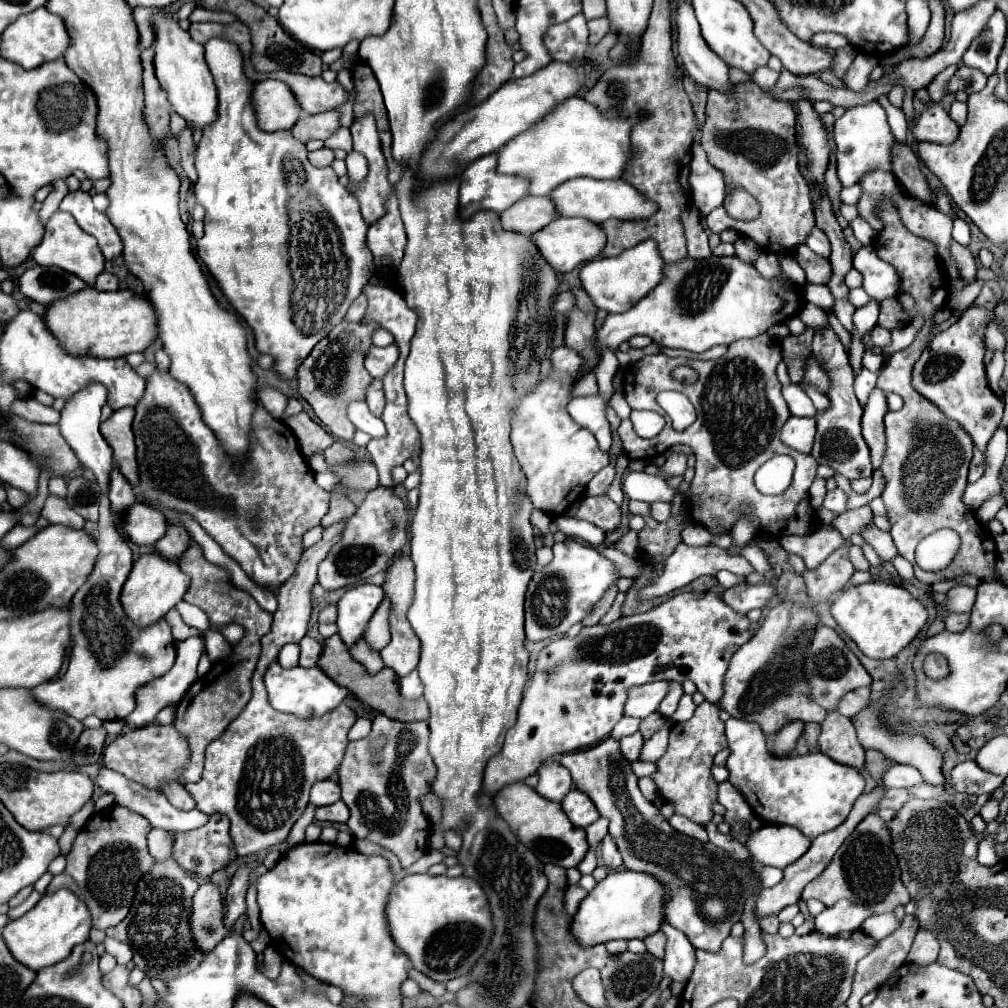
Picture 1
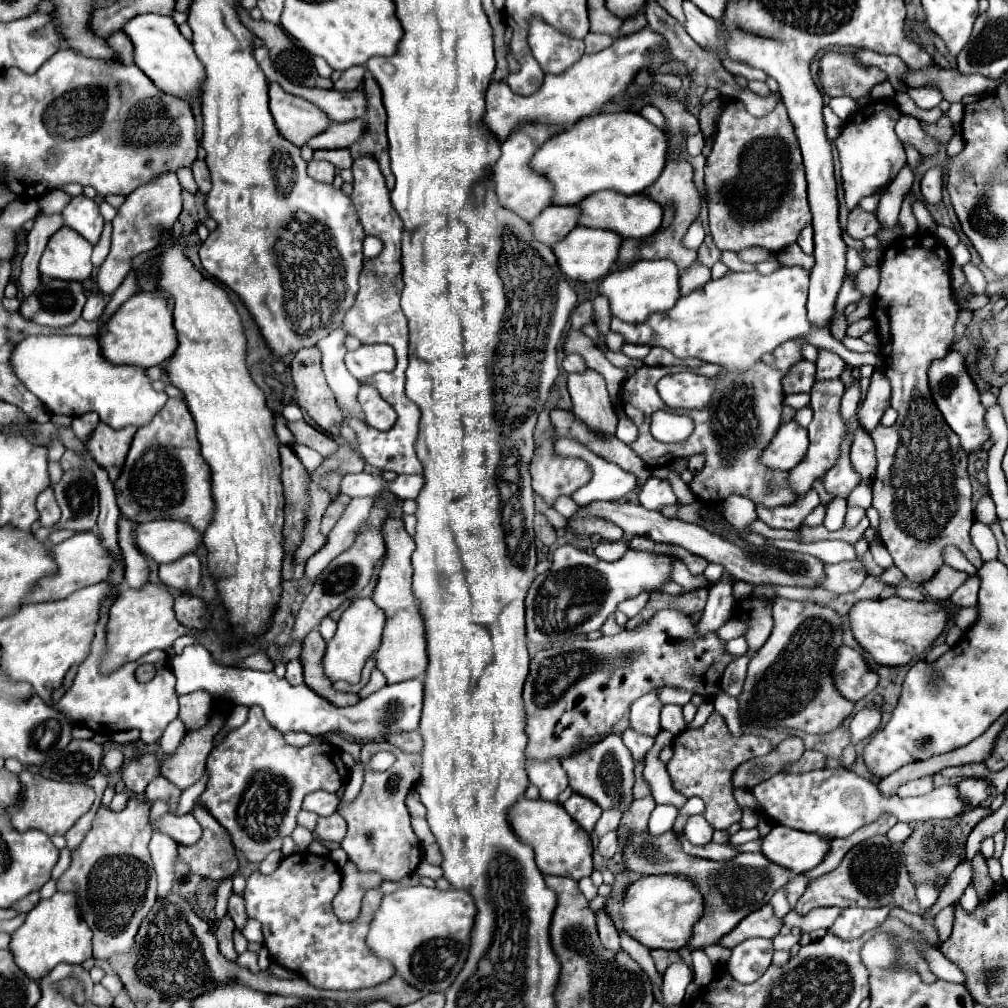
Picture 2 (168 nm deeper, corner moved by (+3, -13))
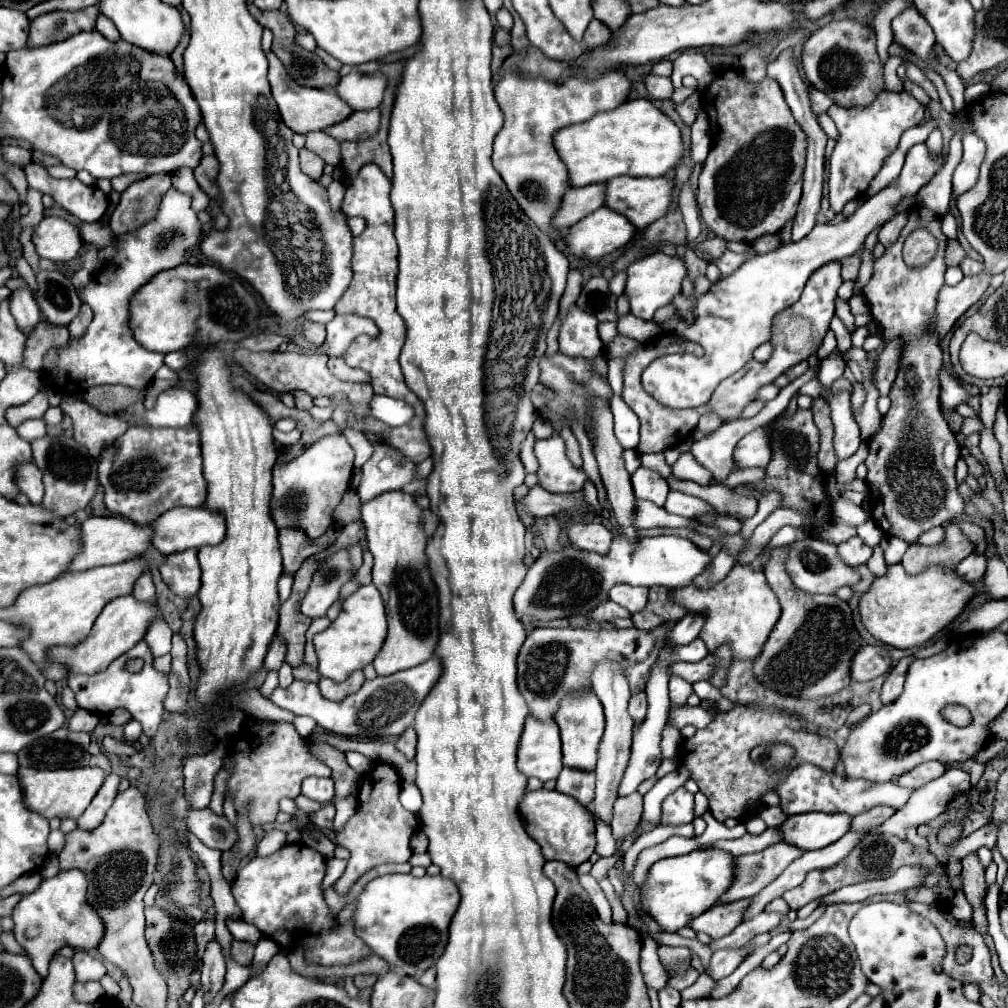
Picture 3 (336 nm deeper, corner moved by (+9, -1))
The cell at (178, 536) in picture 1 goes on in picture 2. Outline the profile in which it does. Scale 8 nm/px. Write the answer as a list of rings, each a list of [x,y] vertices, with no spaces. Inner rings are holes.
[[[186,554],[178,562],[162,564],[160,566],[160,580],[168,588],[178,588],[182,592],[188,592],[200,584],[200,578],[202,578],[200,568],[202,568],[202,564],[200,564],[198,556]]]

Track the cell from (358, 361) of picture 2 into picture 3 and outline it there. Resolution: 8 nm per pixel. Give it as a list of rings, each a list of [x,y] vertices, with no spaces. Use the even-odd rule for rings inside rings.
[[[356,314],[336,316],[326,324],[326,342],[330,344],[330,356],[342,356],[358,336],[368,334],[370,338],[376,338],[378,332],[380,330],[376,324],[368,318],[360,318]]]

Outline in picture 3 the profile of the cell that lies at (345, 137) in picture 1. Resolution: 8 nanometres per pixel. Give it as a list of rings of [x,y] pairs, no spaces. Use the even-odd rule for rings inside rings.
[[[310,132],[306,136],[306,148],[316,152],[326,164],[340,164],[342,156],[340,156],[340,142],[334,140],[332,136],[324,134],[324,132]]]

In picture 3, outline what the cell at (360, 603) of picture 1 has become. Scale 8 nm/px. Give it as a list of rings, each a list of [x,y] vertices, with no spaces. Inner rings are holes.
[[[368,584],[350,594],[340,608],[338,618],[320,634],[314,636],[314,648],[318,656],[318,672],[334,682],[344,682],[354,670],[362,670],[370,664],[386,638],[386,612],[384,602],[376,586]]]

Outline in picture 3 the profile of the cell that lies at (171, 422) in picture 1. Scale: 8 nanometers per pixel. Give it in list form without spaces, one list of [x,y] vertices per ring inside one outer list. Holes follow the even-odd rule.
[[[130,426],[98,460],[98,480],[104,488],[106,508],[144,526],[174,506],[202,506],[206,500],[206,480],[202,476],[198,442],[200,434],[194,426]]]

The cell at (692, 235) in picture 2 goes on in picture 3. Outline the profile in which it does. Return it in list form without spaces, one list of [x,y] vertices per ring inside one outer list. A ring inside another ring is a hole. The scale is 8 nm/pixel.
[[[654,252],[640,260],[634,260],[626,268],[626,274],[628,274],[628,280],[626,280],[624,294],[628,296],[630,312],[642,320],[652,320],[654,312],[658,308],[670,304],[672,298],[680,292],[682,278],[686,276],[686,264],[682,260],[678,260],[676,256],[668,256],[664,252]]]

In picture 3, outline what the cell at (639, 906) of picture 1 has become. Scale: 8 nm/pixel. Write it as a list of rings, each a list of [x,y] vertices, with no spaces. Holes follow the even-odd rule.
[[[694,850],[684,856],[672,856],[656,862],[640,886],[644,912],[664,930],[678,932],[718,902],[732,882],[732,854],[724,850]]]

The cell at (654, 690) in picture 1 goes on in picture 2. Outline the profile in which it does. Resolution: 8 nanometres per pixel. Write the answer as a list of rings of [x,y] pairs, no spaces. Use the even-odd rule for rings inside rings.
[[[664,686],[658,696],[660,696],[662,704],[680,704],[680,706],[684,706],[686,702],[690,702],[690,698],[692,698],[694,694],[690,694],[690,692],[686,692],[686,690],[672,688],[672,686]]]

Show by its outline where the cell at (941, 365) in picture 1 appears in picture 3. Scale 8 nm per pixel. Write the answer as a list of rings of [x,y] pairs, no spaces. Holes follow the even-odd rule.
[[[940,370],[938,380],[940,380],[940,404],[946,412],[954,412],[958,404],[970,402],[972,396],[966,392],[966,388],[956,378],[952,378],[950,372]]]

